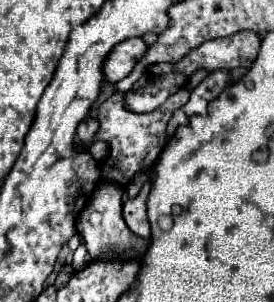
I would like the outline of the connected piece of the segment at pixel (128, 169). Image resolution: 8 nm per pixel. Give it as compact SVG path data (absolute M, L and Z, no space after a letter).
M181 89L175 95L171 95L165 105L157 107L157 111L151 111L149 115L129 115L129 111L125 111L125 107L123 107L123 93L113 93L97 111L99 131L97 131L95 139L109 143L109 155L101 163L103 177L107 181L113 181L113 183L125 187L137 171L153 167L161 149L167 143L165 129L167 129L167 123L169 123L173 111L183 107L187 101L189 101L189 91Z

